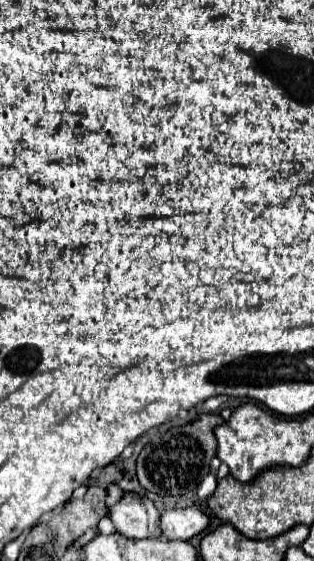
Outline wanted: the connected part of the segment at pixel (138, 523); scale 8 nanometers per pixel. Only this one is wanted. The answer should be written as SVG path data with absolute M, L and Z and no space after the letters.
M123 493L123 497L109 509L109 519L125 537L155 537L159 535L159 511L151 499L141 499L137 493Z

